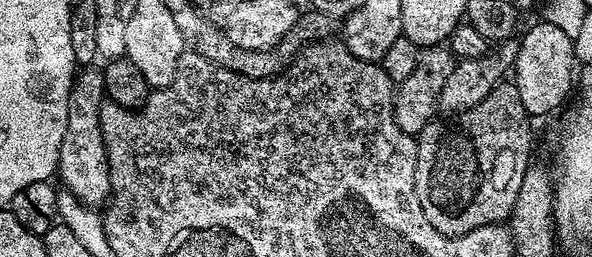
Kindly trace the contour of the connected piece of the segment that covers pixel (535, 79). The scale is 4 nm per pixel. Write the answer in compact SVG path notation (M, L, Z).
M545 19L532 26L519 42L518 55L512 68L513 82L529 116L546 115L563 103L571 87L573 90L576 73L574 42L563 30Z

